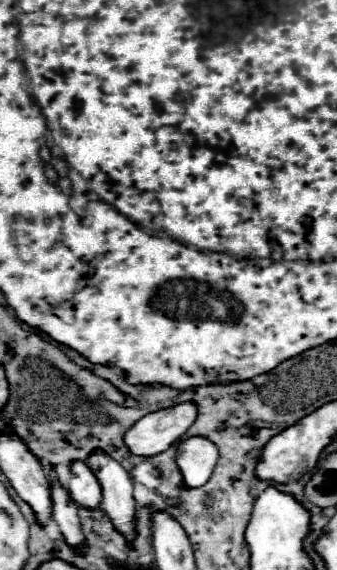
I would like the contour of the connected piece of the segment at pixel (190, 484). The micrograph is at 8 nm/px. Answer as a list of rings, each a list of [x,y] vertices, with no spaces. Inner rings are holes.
[[[205,437],[183,439],[177,449],[177,467],[183,475],[183,485],[187,489],[205,485],[215,469],[217,455],[217,447]]]

